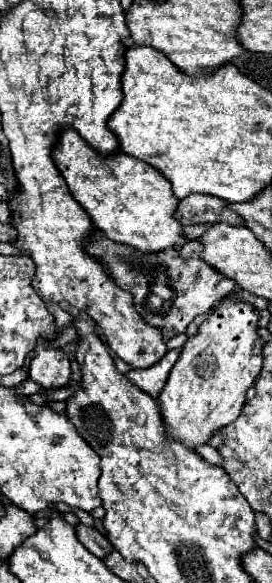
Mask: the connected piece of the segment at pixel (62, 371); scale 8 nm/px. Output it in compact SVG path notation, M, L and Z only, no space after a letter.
M39 339L31 359L29 377L43 389L59 389L71 383L71 359L65 351L51 347L49 339Z

